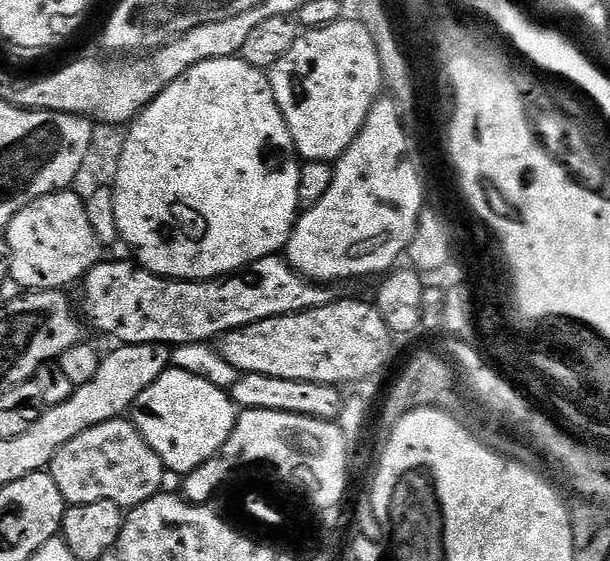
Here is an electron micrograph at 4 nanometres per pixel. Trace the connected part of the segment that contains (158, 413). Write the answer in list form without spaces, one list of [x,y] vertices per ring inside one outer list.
[[[169,369],[154,385],[138,393],[130,408],[130,422],[142,433],[150,449],[162,457],[165,468],[183,477],[210,461],[226,445],[237,414],[238,408],[225,388],[216,387],[194,373]]]

